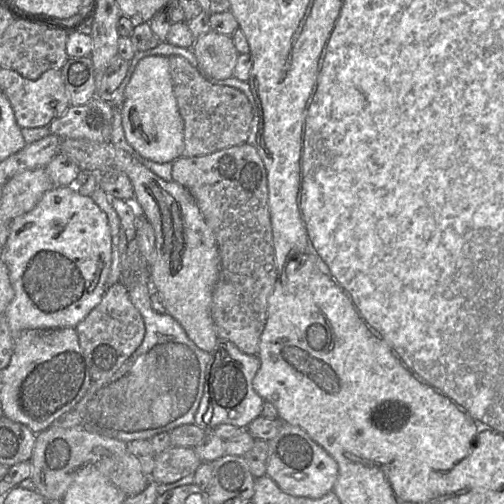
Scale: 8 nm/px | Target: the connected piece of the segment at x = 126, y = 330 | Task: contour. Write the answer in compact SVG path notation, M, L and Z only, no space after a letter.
M118 281L109 286L101 302L76 326L79 344L90 371L92 381L106 380L131 357L145 336L144 320L130 300L127 288Z

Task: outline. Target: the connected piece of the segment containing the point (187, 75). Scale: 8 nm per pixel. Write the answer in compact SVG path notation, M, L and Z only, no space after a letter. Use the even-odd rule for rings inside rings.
M170 56L169 62L174 94L184 121L183 156L208 155L247 143L254 106L245 94L236 88L212 83L184 57Z

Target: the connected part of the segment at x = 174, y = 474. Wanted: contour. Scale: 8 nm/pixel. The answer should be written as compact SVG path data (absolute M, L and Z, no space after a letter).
M171 446L155 456L150 480L157 484L171 484L194 474L201 464L194 449Z

